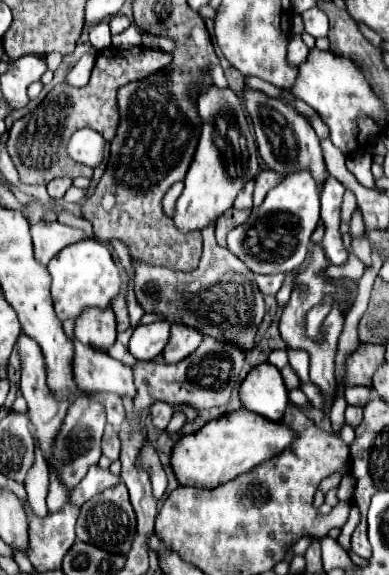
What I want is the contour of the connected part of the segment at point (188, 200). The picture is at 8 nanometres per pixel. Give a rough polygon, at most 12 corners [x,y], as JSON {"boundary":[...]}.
{"boundary":[[238,95],[198,99],[200,143],[174,207],[188,235],[260,171]]}

